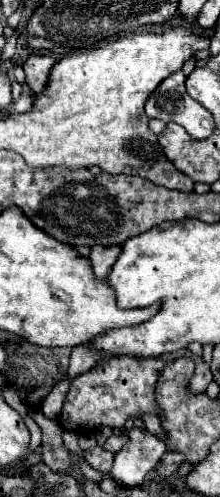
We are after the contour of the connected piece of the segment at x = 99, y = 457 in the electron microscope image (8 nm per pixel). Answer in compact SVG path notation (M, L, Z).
M96 446L96 448L88 450L88 452L84 452L84 458L86 458L86 462L88 462L92 468L96 468L96 470L100 470L100 472L110 472L114 454L112 454L110 450L102 448L102 446Z

